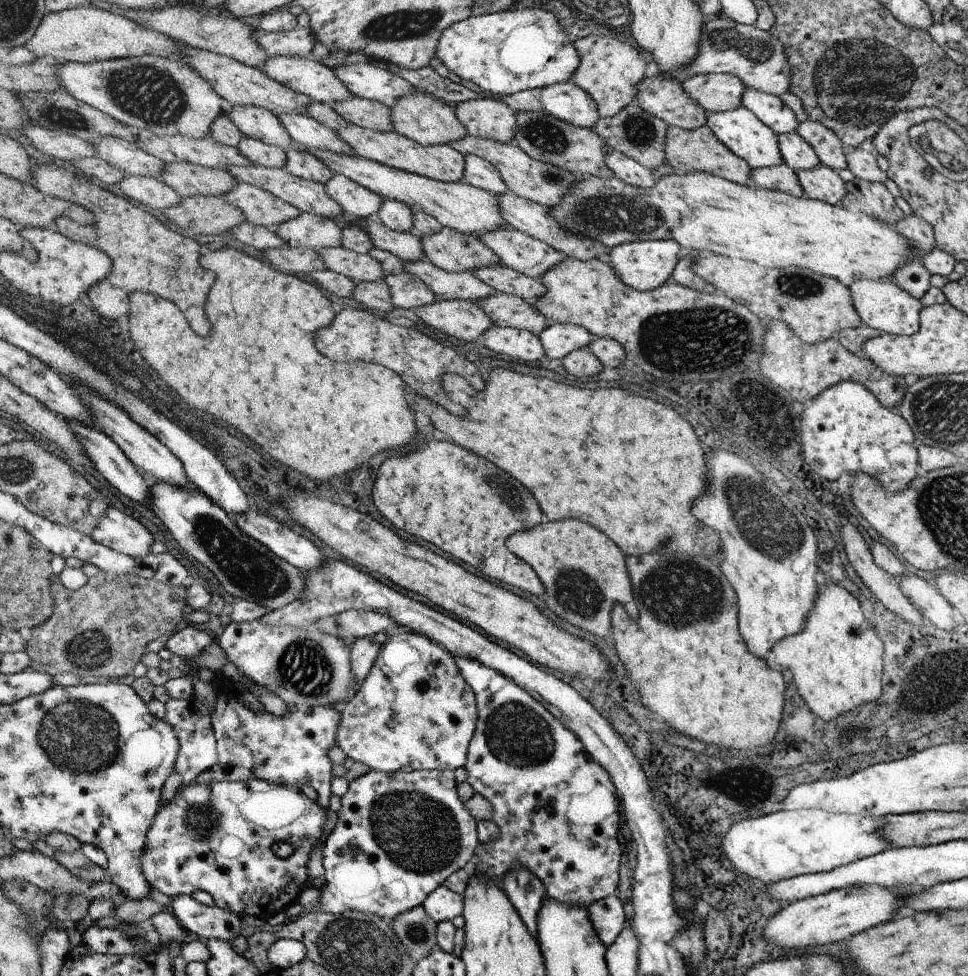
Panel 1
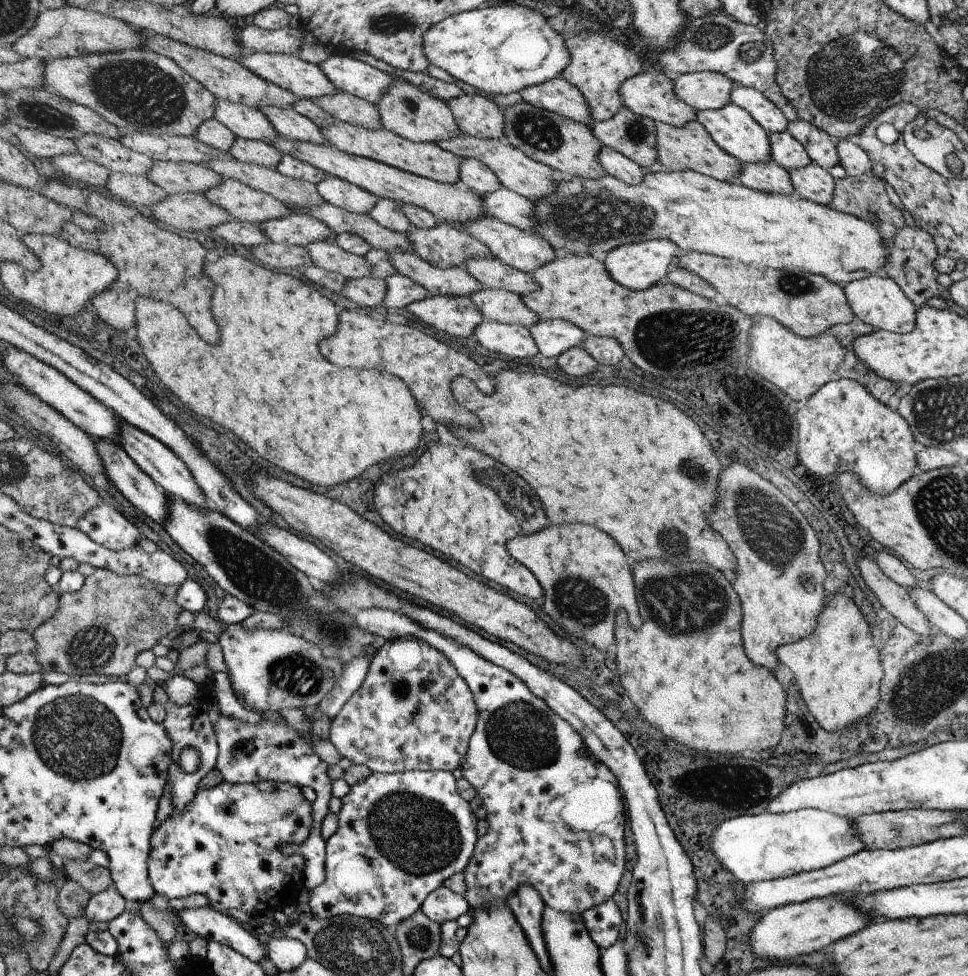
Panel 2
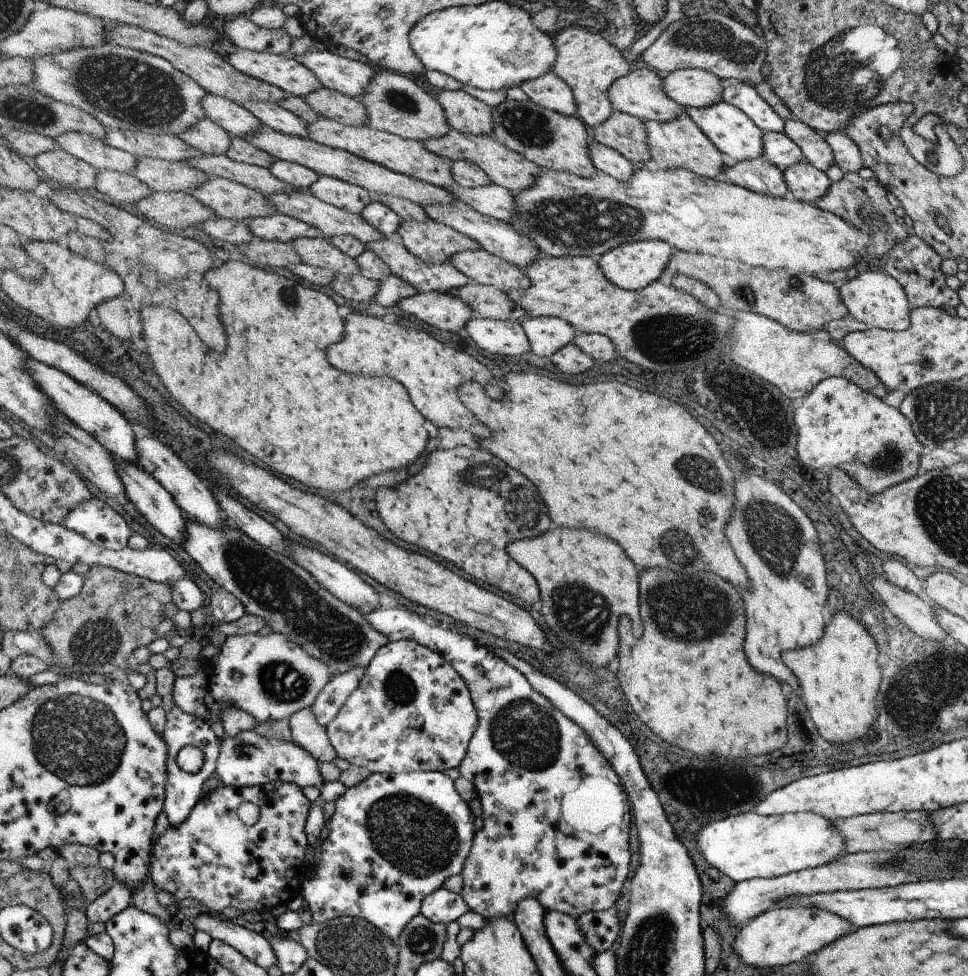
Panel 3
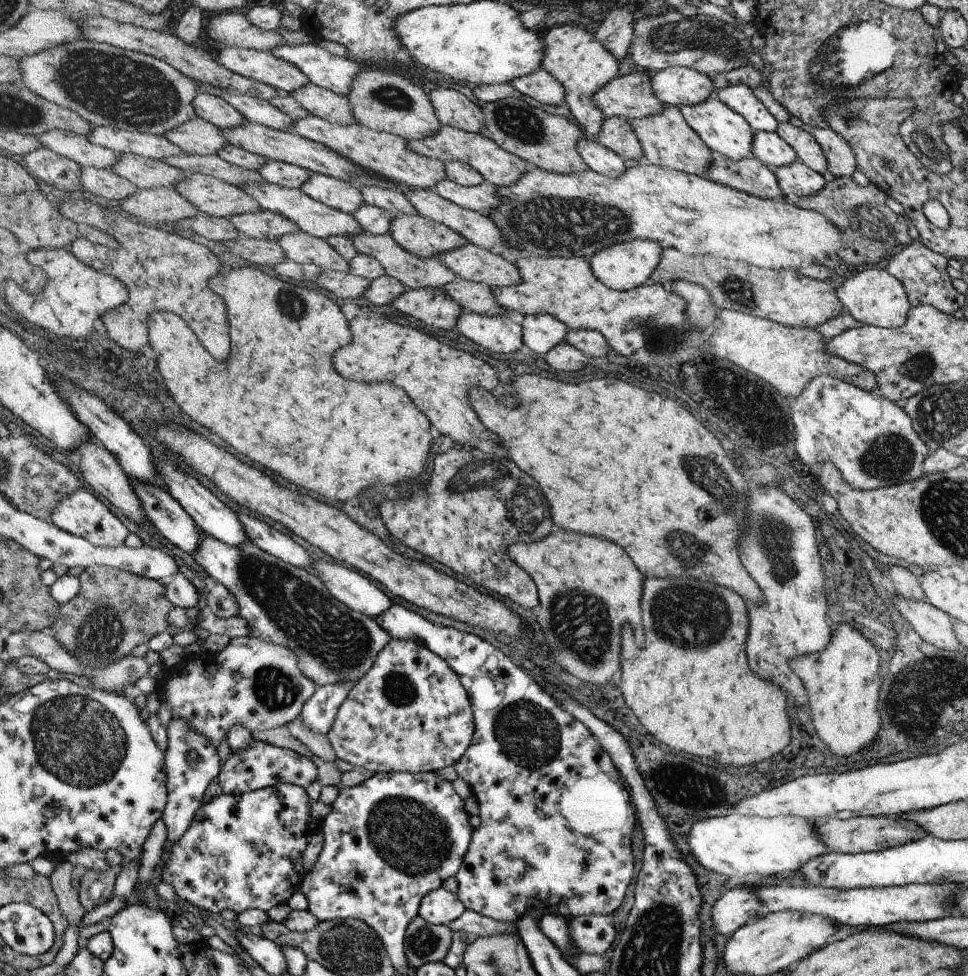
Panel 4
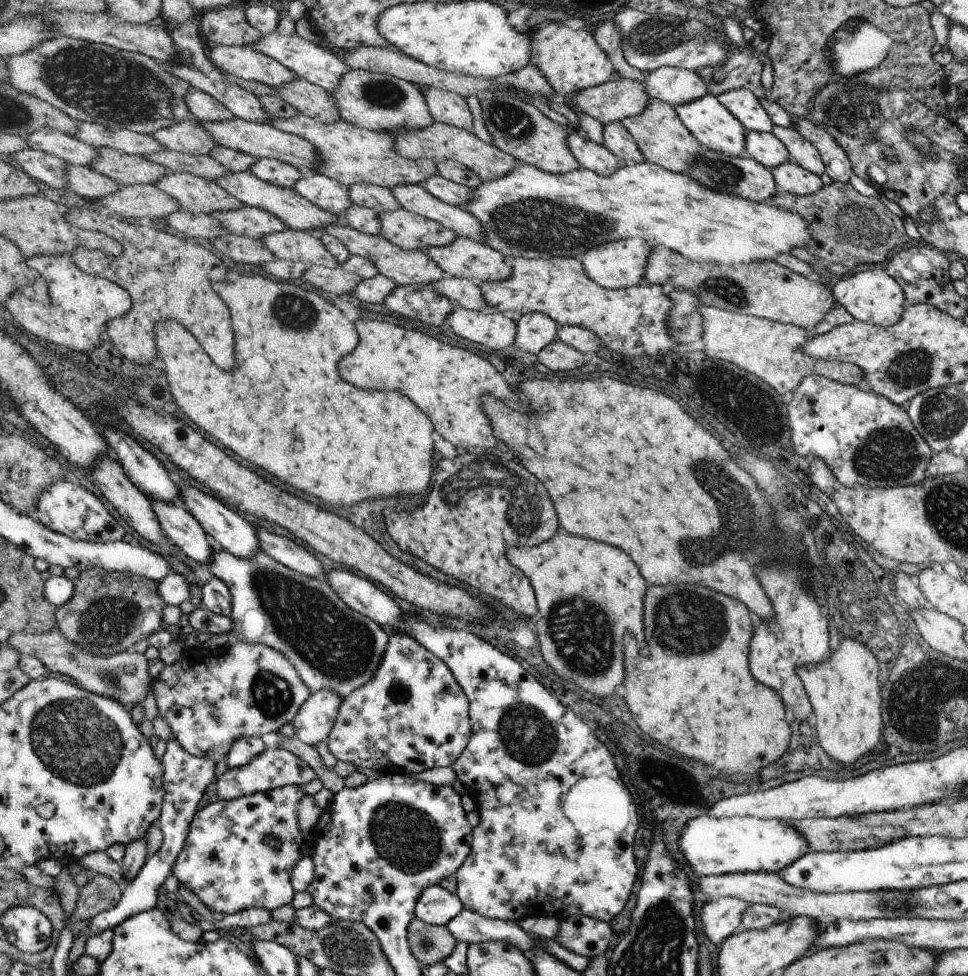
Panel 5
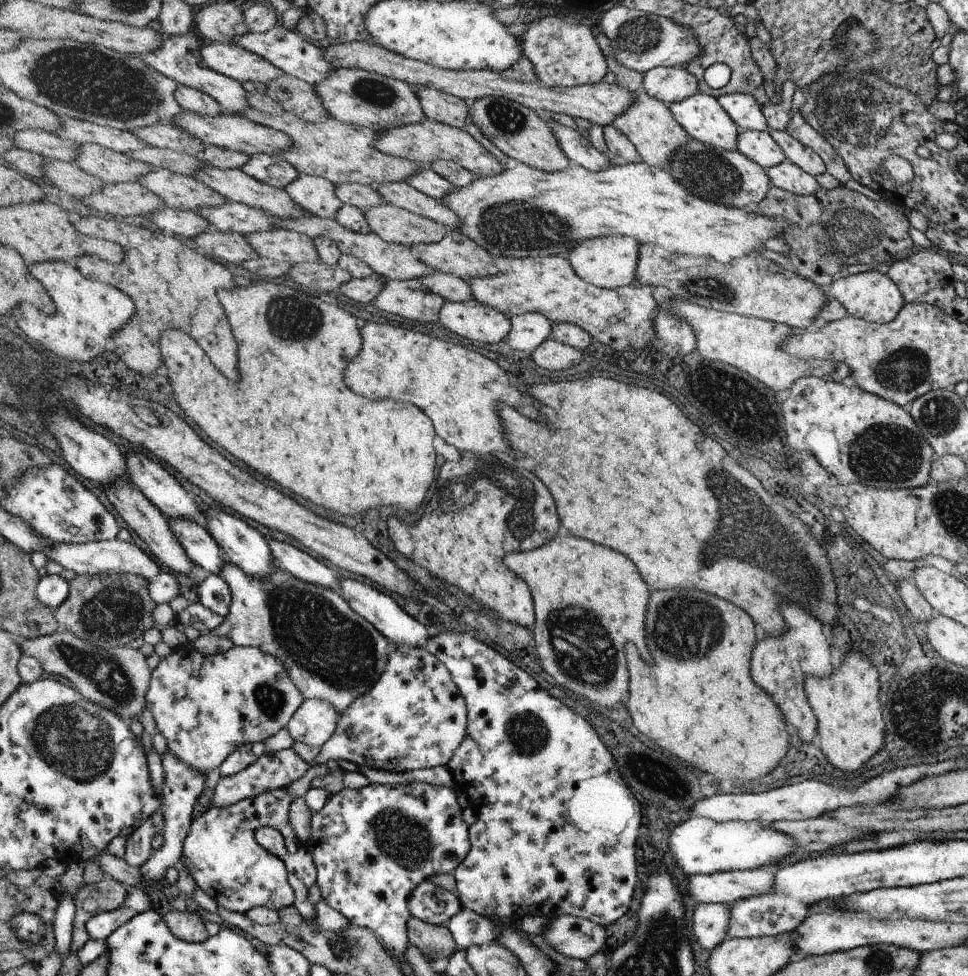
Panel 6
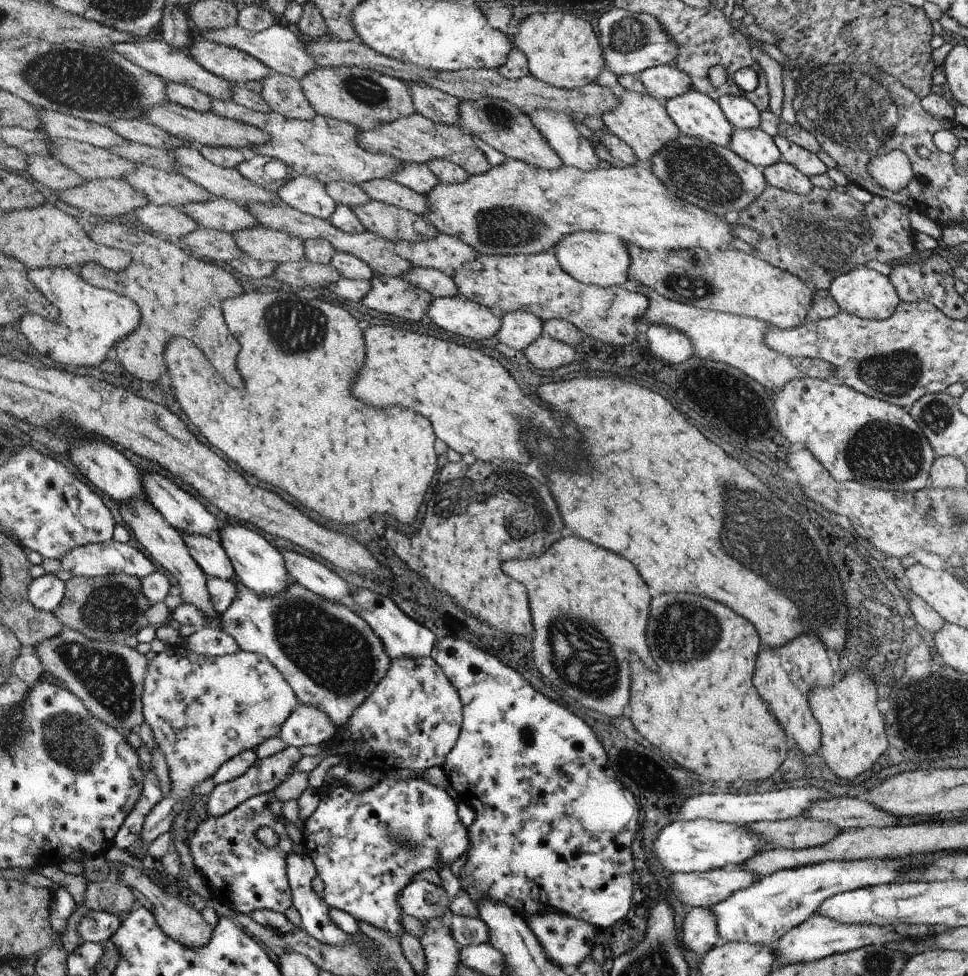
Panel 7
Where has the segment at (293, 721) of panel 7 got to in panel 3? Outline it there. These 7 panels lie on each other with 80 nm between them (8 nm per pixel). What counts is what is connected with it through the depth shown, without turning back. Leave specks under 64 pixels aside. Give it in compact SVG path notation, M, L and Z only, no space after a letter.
M355 666L350 670L334 675L320 691L314 704L310 707L316 720L325 726L336 718L348 696L359 687L367 667Z

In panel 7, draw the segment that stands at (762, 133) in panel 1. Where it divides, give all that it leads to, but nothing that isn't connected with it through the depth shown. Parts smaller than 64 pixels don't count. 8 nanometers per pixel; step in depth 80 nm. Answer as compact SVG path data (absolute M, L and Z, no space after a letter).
M690 88L686 94L668 99L665 103L667 113L682 134L708 140L716 146L731 144L735 129L719 102L711 95Z

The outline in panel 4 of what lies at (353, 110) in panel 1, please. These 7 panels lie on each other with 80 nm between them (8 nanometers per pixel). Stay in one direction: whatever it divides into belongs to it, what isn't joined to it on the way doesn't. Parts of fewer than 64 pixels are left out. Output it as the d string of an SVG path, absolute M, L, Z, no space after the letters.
M312 84L296 89L291 95L308 109L310 115L338 125L358 124L353 115L353 104L346 95Z

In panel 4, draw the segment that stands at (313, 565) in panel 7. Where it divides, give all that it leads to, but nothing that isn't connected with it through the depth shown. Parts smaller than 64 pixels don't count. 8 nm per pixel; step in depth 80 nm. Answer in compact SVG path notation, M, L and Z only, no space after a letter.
M240 513L239 521L243 523L245 534L256 546L268 554L274 555L292 566L311 571L313 559L300 544L294 542L288 535L283 534L266 522Z

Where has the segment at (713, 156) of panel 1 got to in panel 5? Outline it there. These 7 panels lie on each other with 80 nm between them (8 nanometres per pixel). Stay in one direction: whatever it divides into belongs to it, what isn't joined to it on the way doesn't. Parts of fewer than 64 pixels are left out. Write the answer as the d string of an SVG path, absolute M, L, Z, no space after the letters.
M652 99L641 115L626 117L620 121L634 137L646 162L663 166L675 173L688 173L701 152L699 140L684 126L678 111L671 105Z

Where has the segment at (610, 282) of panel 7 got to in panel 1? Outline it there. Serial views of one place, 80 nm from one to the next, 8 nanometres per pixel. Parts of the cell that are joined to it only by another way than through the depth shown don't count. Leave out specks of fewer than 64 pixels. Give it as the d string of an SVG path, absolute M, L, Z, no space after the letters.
M672 239L636 241L612 248L609 252L609 264L628 286L646 292L657 289L671 280L683 253L679 242Z

